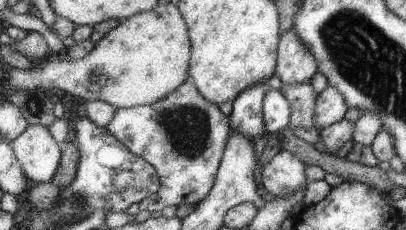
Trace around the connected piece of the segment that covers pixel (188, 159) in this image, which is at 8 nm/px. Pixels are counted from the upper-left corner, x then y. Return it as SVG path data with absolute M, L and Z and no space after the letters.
M188 77L175 91L151 105L122 107L114 113L114 118L105 126L129 151L147 160L159 176L157 191L139 202L141 210L162 210L165 206L180 204L197 205L214 186L215 178L223 157L226 141L231 133L229 116L225 116L220 107L200 94Z

